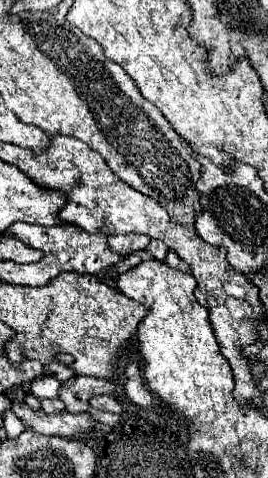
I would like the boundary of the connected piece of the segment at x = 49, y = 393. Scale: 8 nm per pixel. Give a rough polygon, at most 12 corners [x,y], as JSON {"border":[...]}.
{"border":[[53,376],[31,382],[38,398],[58,398],[61,382]]}

